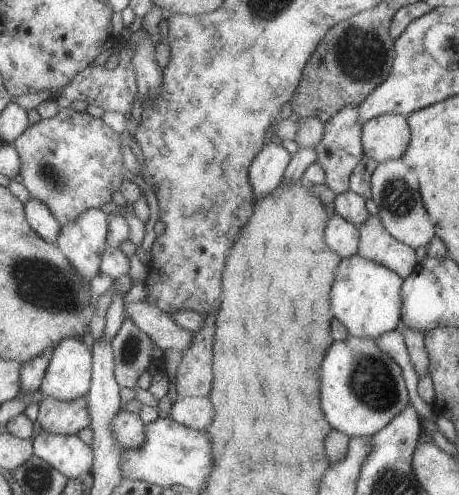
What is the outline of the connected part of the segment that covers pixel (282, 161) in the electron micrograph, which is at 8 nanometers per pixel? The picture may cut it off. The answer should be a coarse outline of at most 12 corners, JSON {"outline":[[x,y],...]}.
{"outline":[[265,143],[248,167],[254,200],[279,185],[291,156]]}

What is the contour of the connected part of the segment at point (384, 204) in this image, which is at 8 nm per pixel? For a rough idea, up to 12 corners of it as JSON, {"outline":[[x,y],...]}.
{"outline":[[401,158],[371,174],[377,217],[414,250],[434,238],[417,176]]}

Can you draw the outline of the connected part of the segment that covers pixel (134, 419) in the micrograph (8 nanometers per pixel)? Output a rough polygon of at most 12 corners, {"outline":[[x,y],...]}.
{"outline":[[119,410],[110,426],[123,449],[143,445],[137,414]]}

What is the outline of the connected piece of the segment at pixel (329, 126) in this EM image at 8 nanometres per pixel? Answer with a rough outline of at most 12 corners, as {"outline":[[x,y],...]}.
{"outline":[[356,107],[323,123],[314,147],[325,183],[350,191],[349,176],[363,154]]}

